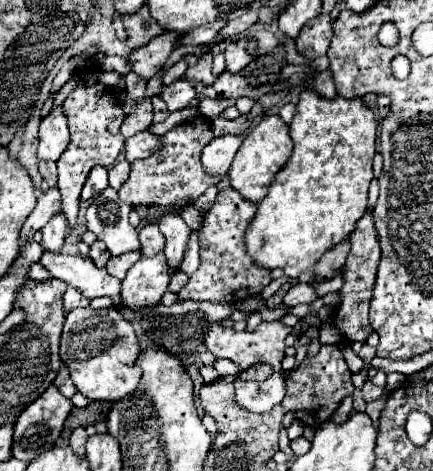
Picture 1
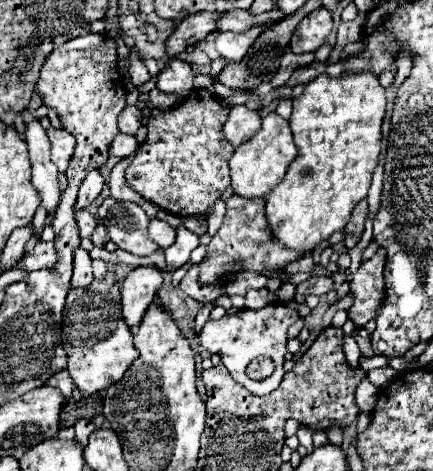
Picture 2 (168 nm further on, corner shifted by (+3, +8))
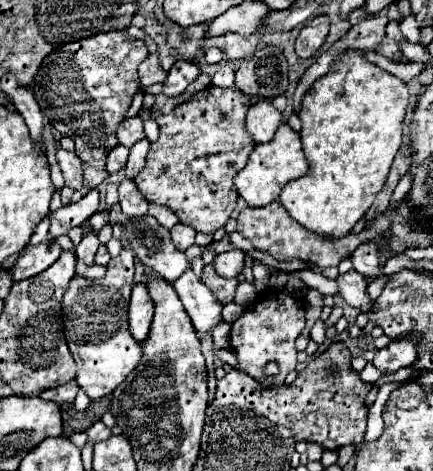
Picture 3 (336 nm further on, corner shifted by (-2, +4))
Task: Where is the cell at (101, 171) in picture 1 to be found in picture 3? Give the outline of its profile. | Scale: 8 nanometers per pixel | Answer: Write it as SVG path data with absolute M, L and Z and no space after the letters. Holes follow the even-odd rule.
M94 188L80 202L62 206L60 210L52 214L50 234L56 238L56 236L66 234L66 230L74 226L82 226L88 220L88 216L92 216L96 210L98 210L98 190Z

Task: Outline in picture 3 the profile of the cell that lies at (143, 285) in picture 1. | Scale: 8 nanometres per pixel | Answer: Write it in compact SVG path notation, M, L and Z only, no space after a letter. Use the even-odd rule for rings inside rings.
M134 284L132 288L132 298L130 298L130 310L128 310L128 322L130 322L130 332L132 336L142 342L148 336L152 316L154 316L154 304L148 294L146 284Z

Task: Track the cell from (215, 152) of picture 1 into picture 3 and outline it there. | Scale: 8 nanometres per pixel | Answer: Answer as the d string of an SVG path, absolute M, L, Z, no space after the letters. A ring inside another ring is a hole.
M260 100L246 114L246 132L252 136L256 144L272 140L276 128L284 122L282 112L278 112L270 102Z

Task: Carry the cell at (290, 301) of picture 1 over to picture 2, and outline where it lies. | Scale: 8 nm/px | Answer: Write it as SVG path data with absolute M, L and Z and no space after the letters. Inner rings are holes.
M313 276L313 278L309 278L307 282L301 282L301 284L297 286L297 292L299 292L299 294L305 294L305 296L309 296L309 294L321 296L321 294L327 294L331 288L333 288L331 276Z

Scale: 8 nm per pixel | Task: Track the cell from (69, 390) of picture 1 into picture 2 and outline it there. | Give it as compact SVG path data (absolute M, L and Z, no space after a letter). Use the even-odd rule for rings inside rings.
M67 370L57 372L55 376L51 376L51 378L47 380L47 384L49 384L49 386L59 388L59 390L61 390L61 394L63 394L65 398L69 398L69 396L71 396L71 390L73 390L73 380L71 380L71 376L69 376L69 372L67 372Z

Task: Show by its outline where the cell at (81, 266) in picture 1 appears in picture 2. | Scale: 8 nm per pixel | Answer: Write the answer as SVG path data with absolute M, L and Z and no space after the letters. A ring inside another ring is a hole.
M37 242L33 250L23 254L21 260L21 270L31 272L31 270L39 270L39 268L51 268L51 264L55 264L57 260L57 252L53 242Z

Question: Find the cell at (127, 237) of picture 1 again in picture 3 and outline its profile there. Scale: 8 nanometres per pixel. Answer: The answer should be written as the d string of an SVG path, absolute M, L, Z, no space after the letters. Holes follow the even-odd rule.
M152 216L132 218L122 224L122 242L136 254L136 258L156 270L164 280L174 282L190 262L186 260L184 252L176 250L170 242L170 232L158 224Z

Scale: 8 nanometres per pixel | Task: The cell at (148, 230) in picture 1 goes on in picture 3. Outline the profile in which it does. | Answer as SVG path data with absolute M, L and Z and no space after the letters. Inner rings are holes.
M176 224L170 230L172 244L176 244L176 248L180 248L180 250L190 248L194 244L194 236L196 236L196 230L192 226L186 226L186 224Z

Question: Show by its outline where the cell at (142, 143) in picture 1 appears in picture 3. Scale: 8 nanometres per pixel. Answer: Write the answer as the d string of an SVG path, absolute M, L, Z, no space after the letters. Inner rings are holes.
M118 144L112 152L110 152L110 156L108 156L108 162L106 162L106 170L112 174L112 172L118 172L124 164L126 164L126 160L128 160L128 148L124 148L122 144Z

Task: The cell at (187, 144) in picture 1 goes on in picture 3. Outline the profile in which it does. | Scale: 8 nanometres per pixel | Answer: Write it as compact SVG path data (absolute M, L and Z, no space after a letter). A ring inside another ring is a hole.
M210 86L180 104L174 112L158 116L160 138L150 146L146 168L134 178L148 202L168 206L182 224L204 234L214 234L226 224L236 208L234 174L246 166L254 148L244 130L244 116L250 98L232 88Z

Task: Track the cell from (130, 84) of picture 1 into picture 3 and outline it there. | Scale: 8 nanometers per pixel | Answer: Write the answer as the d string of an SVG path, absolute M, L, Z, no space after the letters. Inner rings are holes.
M150 54L138 68L138 74L140 74L140 84L142 88L150 86L150 84L156 84L156 82L164 82L166 78L166 72L162 70L160 62L158 62L158 54Z

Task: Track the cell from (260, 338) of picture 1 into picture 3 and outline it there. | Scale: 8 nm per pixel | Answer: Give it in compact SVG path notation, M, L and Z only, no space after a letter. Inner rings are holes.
M278 292L276 296L260 298L254 302L234 324L230 330L230 348L234 350L238 358L238 368L246 372L248 376L256 378L262 386L272 388L272 386L282 386L284 378L288 372L296 368L296 348L294 340L300 336L304 330L306 318L304 318L304 306L300 300L286 292ZM276 360L280 366L280 374L276 378L266 378L264 376L264 364Z

